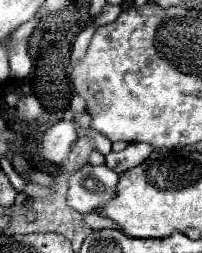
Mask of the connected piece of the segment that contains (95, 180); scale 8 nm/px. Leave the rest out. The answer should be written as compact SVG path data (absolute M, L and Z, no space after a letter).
M85 165L71 175L67 203L79 213L93 213L115 199L119 175L105 165Z

